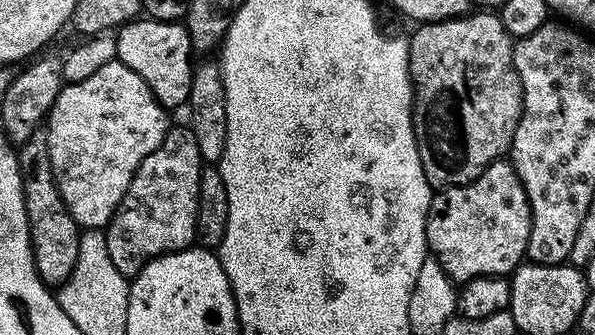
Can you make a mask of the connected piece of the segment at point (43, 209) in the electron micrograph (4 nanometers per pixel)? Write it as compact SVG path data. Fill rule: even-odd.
M43 128L34 131L24 145L19 146L16 158L22 175L22 191L26 203L28 238L32 240L32 258L40 280L49 287L66 283L74 263L78 263L78 243L82 232L75 219L66 211L58 183L54 183L54 171L50 167L48 135Z

